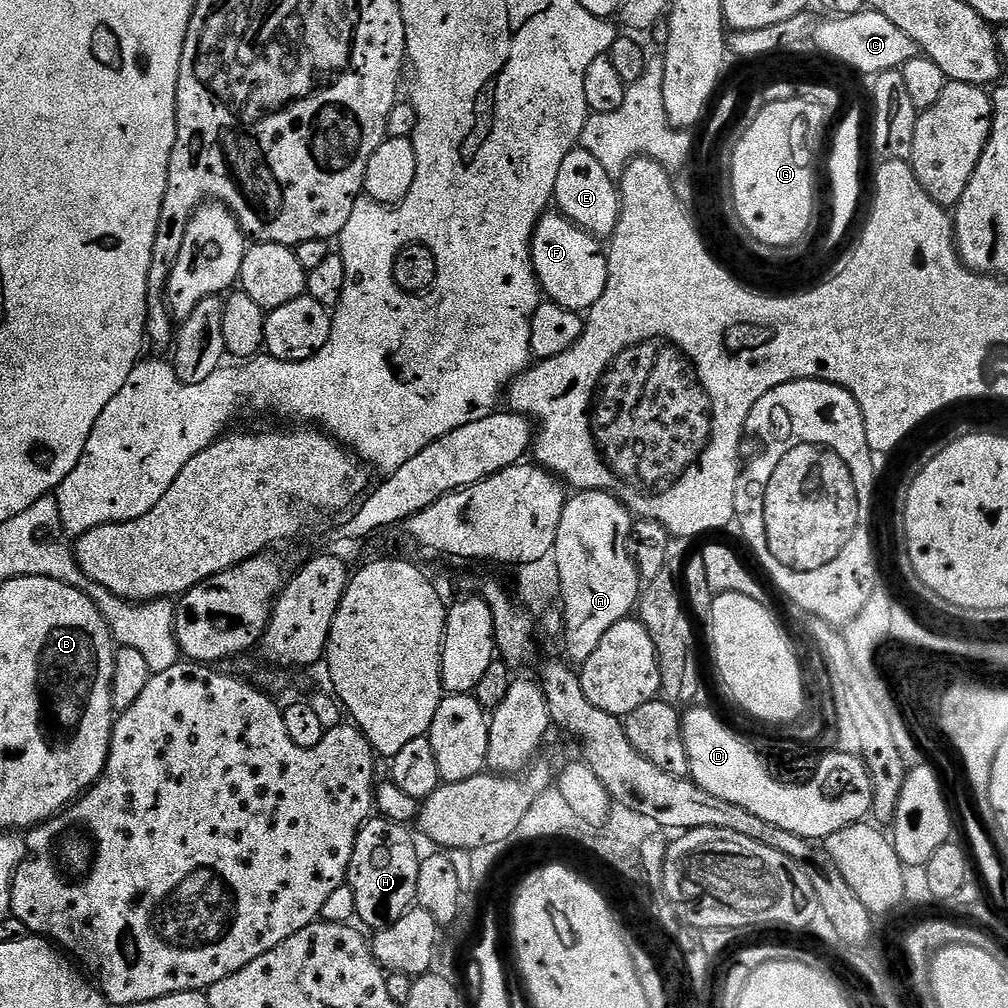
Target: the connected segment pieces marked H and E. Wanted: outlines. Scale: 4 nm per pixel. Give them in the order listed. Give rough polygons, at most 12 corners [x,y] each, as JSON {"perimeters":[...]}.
{"perimeters":[[[372,818],[354,842],[346,884],[365,929],[416,904],[411,827]],[[579,146],[562,158],[554,204],[597,238],[620,221],[617,181]]]}

